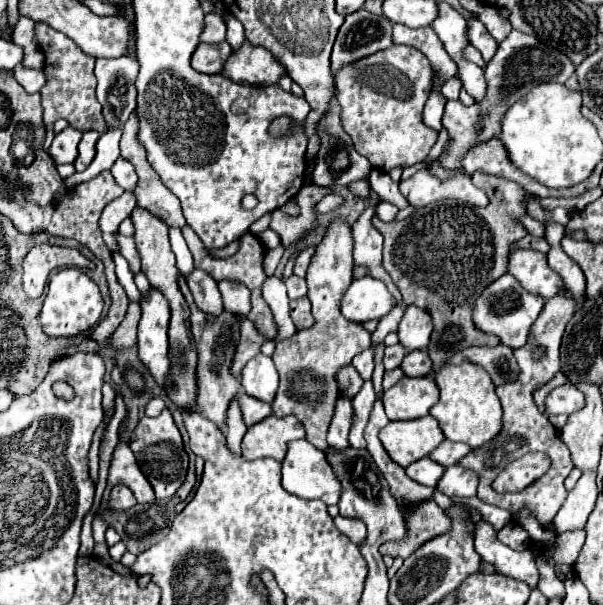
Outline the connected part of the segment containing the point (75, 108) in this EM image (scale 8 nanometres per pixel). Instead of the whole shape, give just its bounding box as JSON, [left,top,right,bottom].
[35,22,107,132]

